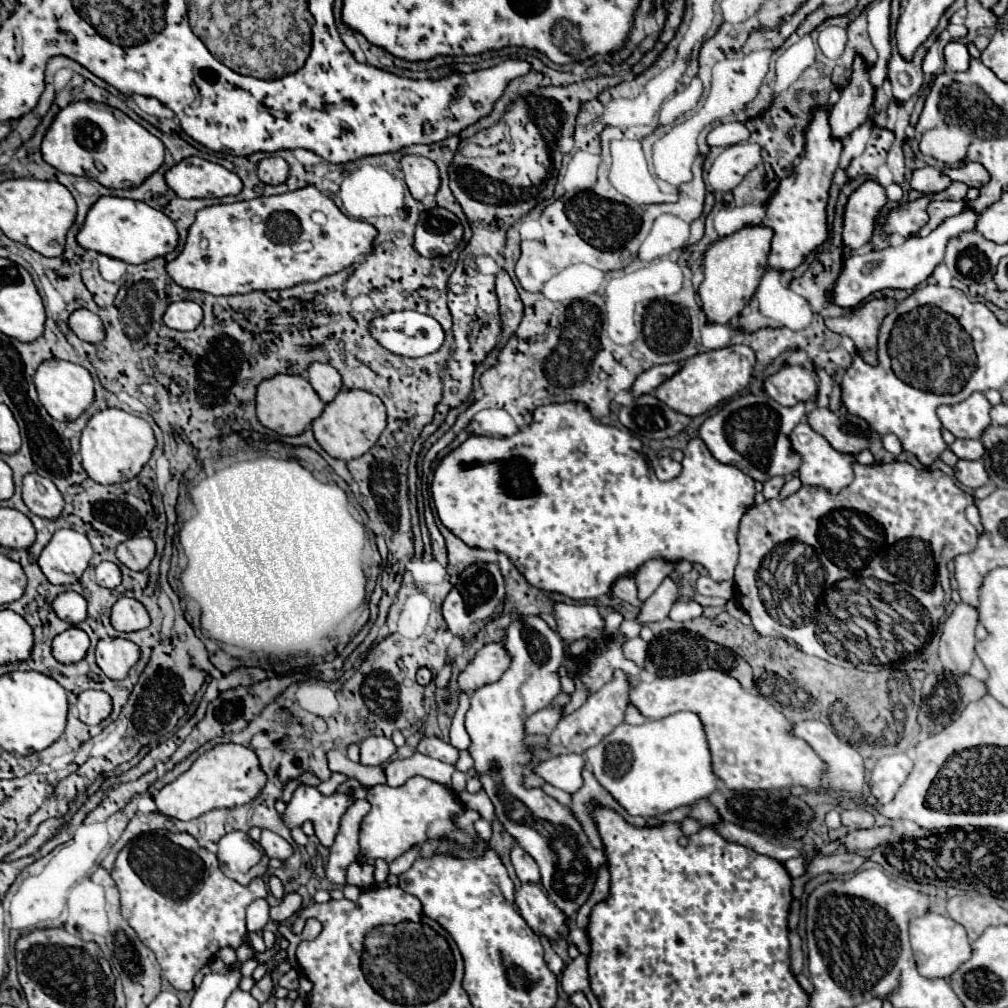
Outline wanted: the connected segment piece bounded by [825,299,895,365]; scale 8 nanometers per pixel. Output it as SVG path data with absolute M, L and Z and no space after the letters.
M871 299L849 315L825 319L825 325L831 331L849 337L865 363L877 365L877 333L881 321L887 317L889 305L893 303L893 299Z

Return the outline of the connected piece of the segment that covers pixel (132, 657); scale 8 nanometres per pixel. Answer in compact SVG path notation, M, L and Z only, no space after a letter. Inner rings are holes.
M107 637L107 639L101 639L97 643L97 665L103 669L103 673L109 679L125 679L129 669L139 661L139 657L141 657L141 649L135 643L127 641L127 639L111 639L111 637Z

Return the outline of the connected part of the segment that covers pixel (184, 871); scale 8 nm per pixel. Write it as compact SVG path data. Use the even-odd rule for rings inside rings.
M155 831L135 837L117 855L111 877L115 879L121 893L121 915L135 929L141 943L155 953L163 969L163 977L179 991L193 989L195 973L201 967L209 965L209 961L215 959L215 953L221 947L237 949L245 941L247 907L255 899L265 899L269 895L269 889L263 879L255 879L251 881L251 885L243 887L237 881L225 877L219 869L217 857L203 849L189 833Z

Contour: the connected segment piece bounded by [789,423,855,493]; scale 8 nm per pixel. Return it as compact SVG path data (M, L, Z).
M799 423L793 433L789 435L793 449L801 455L801 467L799 467L799 479L803 485L811 485L811 487L821 487L829 493L839 493L841 489L845 489L851 481L853 481L853 465L855 465L855 457L853 455L845 455L835 451L829 441L815 433L807 423Z

